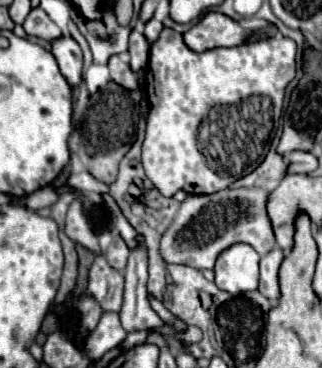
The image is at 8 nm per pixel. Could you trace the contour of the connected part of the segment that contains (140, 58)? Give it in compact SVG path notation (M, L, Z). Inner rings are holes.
M137 28L129 36L129 54L131 54L131 68L133 72L139 72L145 68L149 58L149 42L145 34L141 34Z

